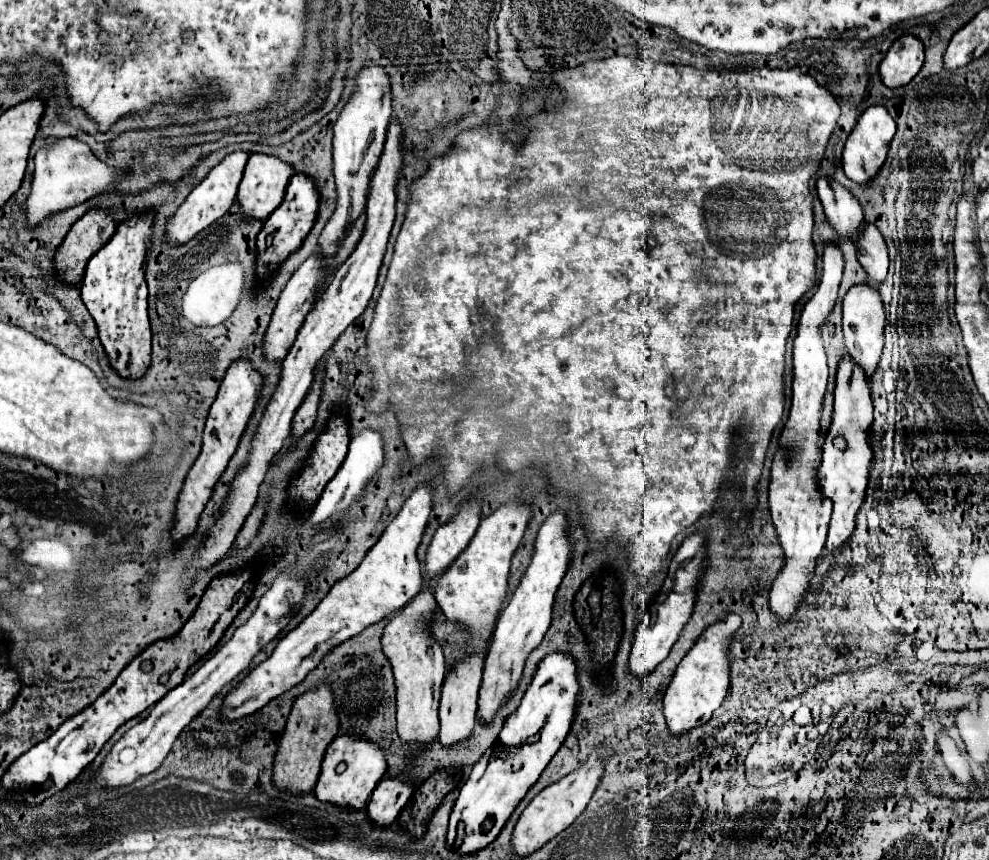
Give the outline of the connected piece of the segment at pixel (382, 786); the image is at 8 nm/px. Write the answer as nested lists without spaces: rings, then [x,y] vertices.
[[[399,779],[381,781],[371,795],[371,803],[367,805],[369,821],[375,827],[391,827],[397,821],[405,803],[409,801],[411,793],[413,793],[411,785]]]

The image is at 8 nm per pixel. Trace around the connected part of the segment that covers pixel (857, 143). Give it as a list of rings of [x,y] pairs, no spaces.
[[[873,105],[859,117],[859,121],[857,121],[855,129],[851,131],[851,135],[845,143],[845,149],[843,149],[843,171],[853,183],[867,185],[873,181],[873,177],[879,173],[879,169],[885,163],[889,143],[891,143],[895,131],[897,131],[897,125],[883,105]]]

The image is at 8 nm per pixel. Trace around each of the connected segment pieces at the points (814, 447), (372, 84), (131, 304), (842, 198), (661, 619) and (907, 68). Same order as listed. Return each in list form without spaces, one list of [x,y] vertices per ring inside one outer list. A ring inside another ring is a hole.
[[[833,245],[825,247],[823,253],[823,271],[819,279],[817,293],[807,301],[799,319],[799,333],[795,337],[793,349],[793,405],[789,419],[781,433],[781,447],[791,451],[791,457],[783,457],[783,449],[775,455],[771,485],[769,485],[769,505],[773,525],[779,533],[779,543],[785,551],[783,569],[769,591],[769,609],[781,619],[791,621],[797,613],[803,595],[809,591],[811,579],[815,575],[817,559],[823,553],[827,525],[831,517],[831,503],[821,501],[819,485],[815,479],[817,467],[821,465],[821,445],[819,445],[819,419],[821,419],[821,401],[827,389],[827,359],[821,341],[819,327],[827,319],[829,311],[835,305],[837,289],[843,273],[843,257],[841,251]]]
[[[381,65],[365,67],[357,77],[357,87],[351,101],[343,107],[337,123],[335,123],[335,139],[333,139],[333,167],[335,167],[335,185],[337,185],[337,207],[323,227],[319,235],[321,249],[329,249],[333,253],[333,245],[337,245],[337,237],[365,213],[365,201],[369,195],[369,177],[373,177],[373,169],[377,169],[377,157],[381,157],[381,149],[385,145],[385,131],[389,127],[393,109],[391,109],[391,93],[389,93],[389,75]]]
[[[137,213],[123,221],[111,241],[91,257],[81,299],[95,319],[99,341],[107,353],[109,365],[125,379],[139,379],[151,361],[151,327],[147,317],[147,283],[145,283],[145,251],[151,235],[153,213]]]
[[[829,179],[817,181],[817,193],[827,221],[837,231],[837,235],[843,239],[857,241],[859,233],[865,227],[863,209],[859,201],[843,185],[831,183]]]
[[[697,533],[689,535],[683,541],[683,545],[679,547],[679,551],[675,553],[661,591],[655,595],[655,599],[651,601],[649,609],[645,611],[645,615],[639,623],[637,637],[635,637],[635,643],[631,649],[631,657],[629,657],[629,673],[633,673],[633,677],[647,679],[655,671],[655,667],[669,655],[671,645],[677,641],[681,629],[685,627],[685,623],[689,621],[689,617],[693,613],[695,587],[703,573],[703,561],[705,561],[703,537]]]
[[[901,35],[879,65],[883,85],[891,89],[905,87],[923,65],[923,43],[913,35]]]

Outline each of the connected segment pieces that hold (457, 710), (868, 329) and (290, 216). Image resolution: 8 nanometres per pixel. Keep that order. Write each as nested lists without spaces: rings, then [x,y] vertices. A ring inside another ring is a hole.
[[[479,651],[477,655],[469,655],[469,657],[465,657],[459,665],[457,665],[457,669],[455,669],[455,677],[451,677],[451,673],[449,673],[449,677],[445,679],[445,683],[443,683],[443,691],[441,691],[441,707],[439,707],[439,719],[441,719],[441,733],[439,733],[439,743],[443,745],[443,747],[453,747],[453,745],[457,745],[457,743],[461,743],[461,741],[467,741],[471,735],[473,735],[473,725],[475,725],[475,711],[477,711],[477,693],[479,693],[479,685],[481,685],[481,671],[483,671],[483,653]]]
[[[855,285],[849,289],[849,293],[843,299],[843,335],[845,335],[845,347],[847,355],[853,359],[853,363],[861,365],[867,381],[871,381],[871,375],[879,367],[879,359],[883,353],[883,335],[885,327],[885,311],[881,297],[873,285]]]
[[[301,173],[293,175],[283,203],[271,213],[271,217],[263,223],[261,233],[257,235],[257,267],[255,267],[257,281],[265,281],[265,273],[273,273],[273,269],[277,269],[277,265],[281,265],[281,261],[285,261],[289,253],[297,251],[303,245],[307,233],[311,231],[317,219],[317,207],[319,207],[317,203],[319,203],[319,191],[315,183]]]

